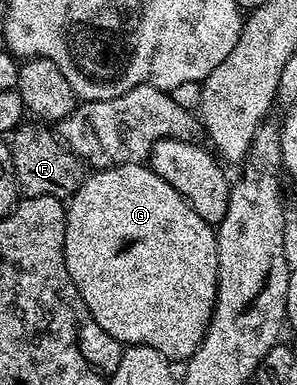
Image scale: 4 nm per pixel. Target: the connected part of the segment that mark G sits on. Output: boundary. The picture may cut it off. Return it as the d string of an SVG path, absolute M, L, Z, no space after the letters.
M123 164L113 168L102 168L85 175L84 181L78 186L78 190L70 197L66 204L66 242L64 243L64 257L66 258L66 270L70 270L70 278L74 286L78 286L78 294L82 294L82 302L90 310L94 322L110 334L121 346L131 346L133 344L145 344L158 354L162 354L169 362L187 361L193 356L196 348L202 342L206 334L208 324L212 321L212 311L216 305L216 283L218 282L218 242L216 241L216 228L207 224L158 174L154 174L151 167L144 164Z

